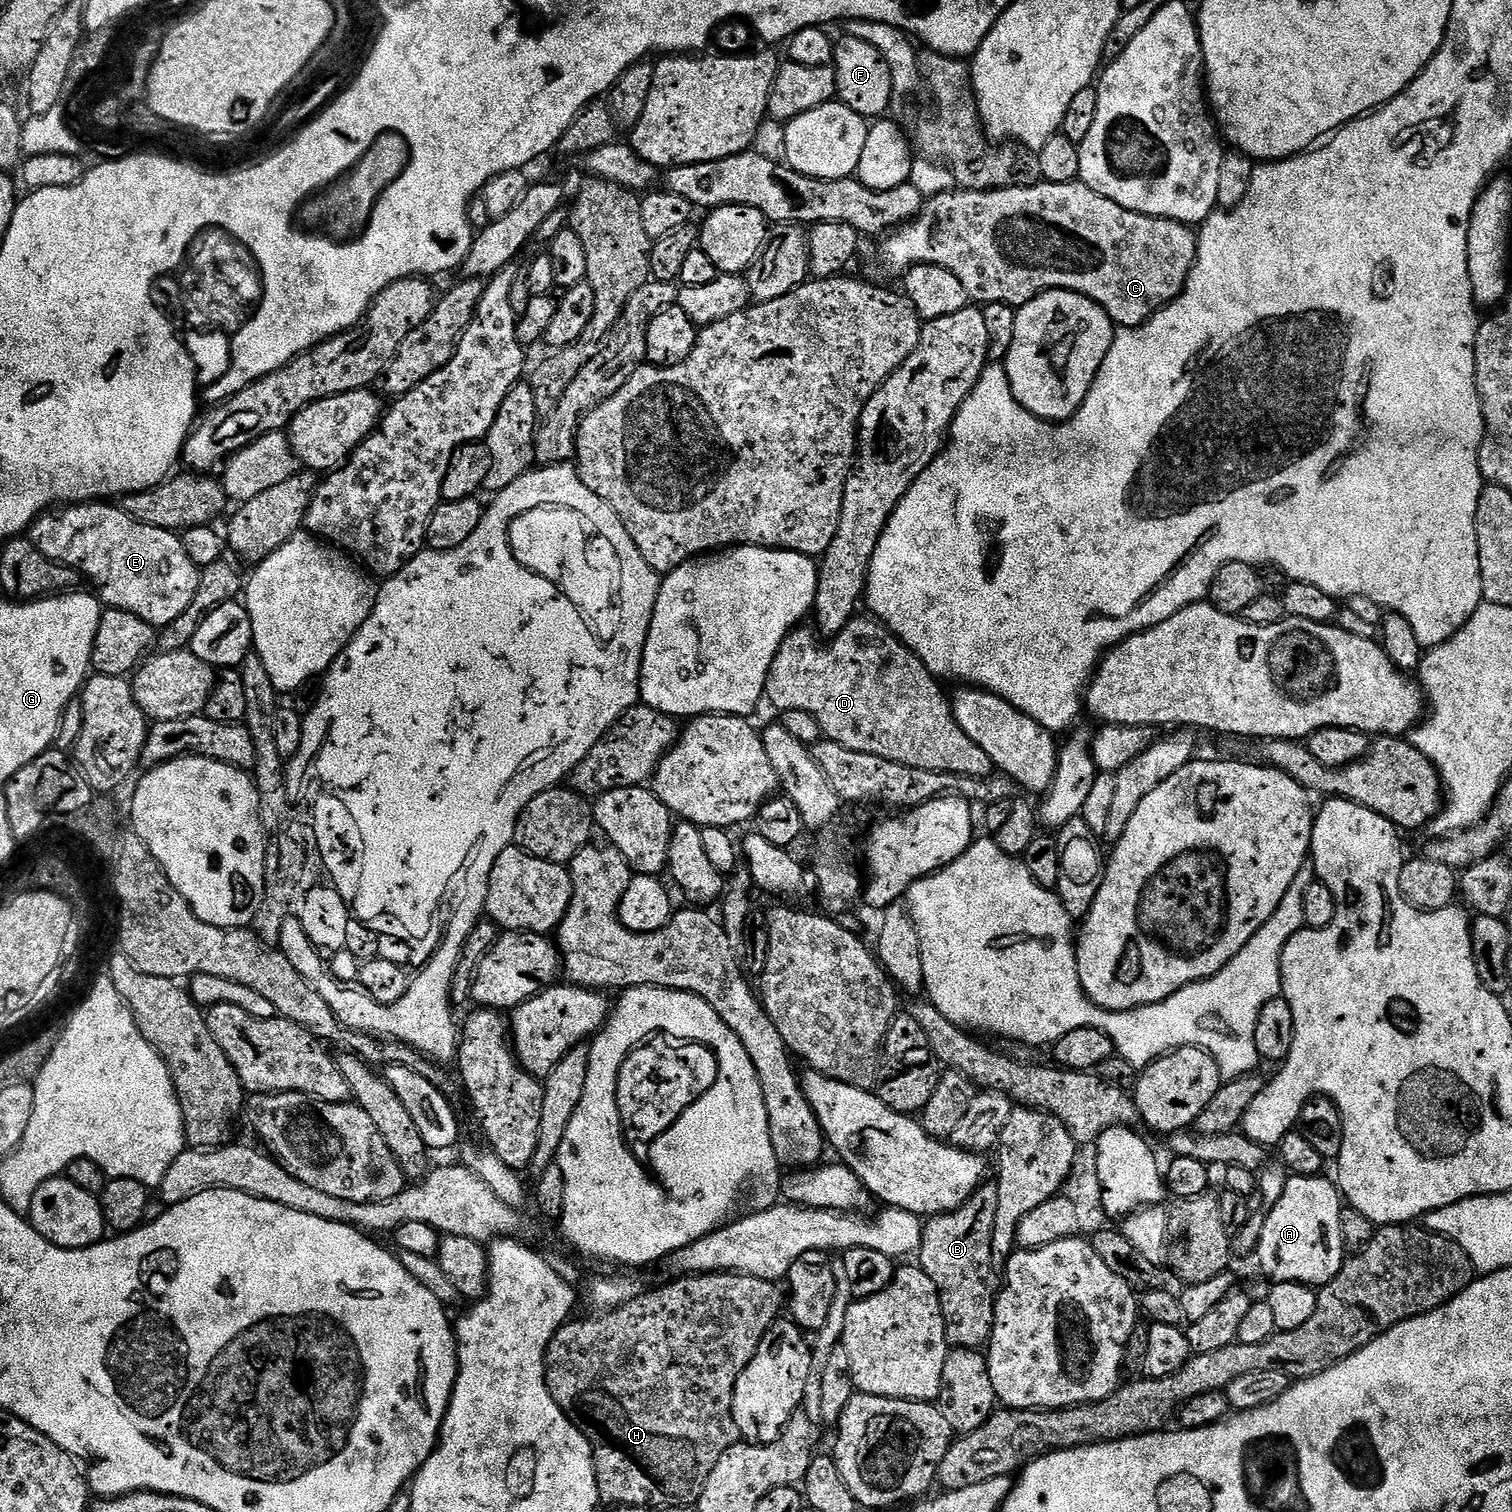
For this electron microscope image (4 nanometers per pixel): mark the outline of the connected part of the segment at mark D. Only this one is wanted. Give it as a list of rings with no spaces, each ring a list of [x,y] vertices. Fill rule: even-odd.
[[[853,618],[837,636],[822,642],[811,628],[797,627],[789,632],[768,671],[764,694],[781,713],[800,710],[812,714],[820,723],[823,735],[846,750],[874,754],[901,763],[921,773],[926,770],[959,776],[993,775],[992,760],[958,726],[952,713],[952,701],[940,689],[941,681],[929,672],[915,652],[875,618]]]

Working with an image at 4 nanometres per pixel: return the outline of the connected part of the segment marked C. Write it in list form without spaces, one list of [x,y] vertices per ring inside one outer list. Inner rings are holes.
[[[1041,182],[1029,188],[994,188],[987,192],[953,190],[931,197],[915,220],[895,229],[883,241],[880,264],[900,277],[917,264],[944,268],[960,279],[969,301],[980,306],[1019,306],[1042,292],[1065,288],[1100,304],[1113,325],[1138,328],[1183,294],[1184,283],[1196,264],[1197,239],[1197,233],[1187,224],[1131,212],[1118,206],[1118,202],[1110,202],[1110,198],[1102,198],[1102,194],[1085,184]]]

